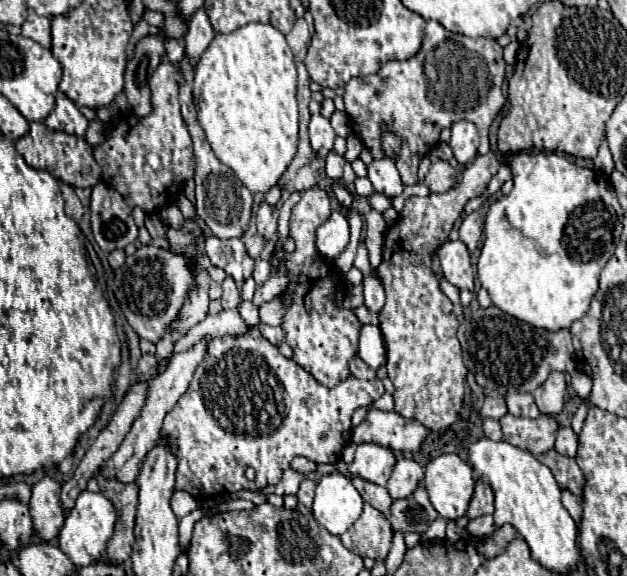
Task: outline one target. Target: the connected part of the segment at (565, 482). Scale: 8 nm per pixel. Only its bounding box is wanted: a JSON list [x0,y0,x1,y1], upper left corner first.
[537,450,585,496]

